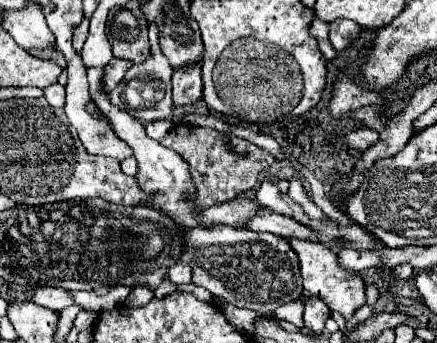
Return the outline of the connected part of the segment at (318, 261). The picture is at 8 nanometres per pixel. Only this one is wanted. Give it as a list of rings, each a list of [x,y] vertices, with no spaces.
[[[286,238],[292,244],[292,250],[298,254],[300,260],[300,272],[302,272],[302,280],[304,280],[304,290],[320,296],[332,312],[340,312],[346,320],[352,318],[352,314],[366,304],[366,294],[364,294],[364,282],[360,276],[356,276],[354,272],[342,270],[338,266],[338,258],[332,250],[328,250],[326,246],[322,246],[320,242],[310,242],[310,240],[300,240],[300,238]]]

